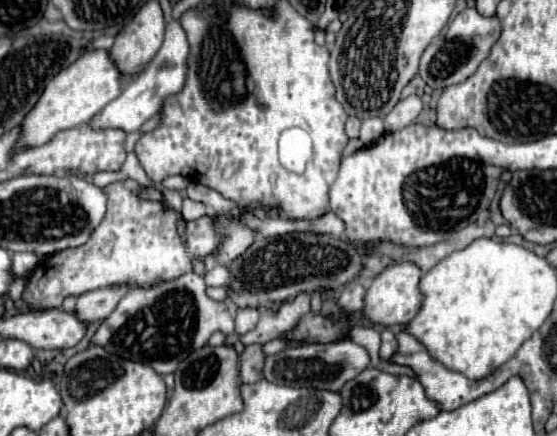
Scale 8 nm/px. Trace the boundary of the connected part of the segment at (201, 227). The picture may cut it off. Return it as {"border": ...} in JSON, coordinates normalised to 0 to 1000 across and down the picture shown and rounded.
{"border":[[[219,413],[187,431],[194,450],[194,477],[187,505],[165,532],[165,541],[144,569],[118,569],[93,587],[83,587],[65,606],[57,633],[47,642],[39,688],[57,706],[108,706],[118,679],[144,679],[172,661],[194,656],[251,656],[269,661],[287,642],[316,642],[334,624],[345,624],[348,596],[370,596],[384,587],[399,560],[384,523],[381,495],[334,509],[334,550],[320,537],[323,486],[294,472],[291,463],[248,454],[255,427],[241,413]]]}

